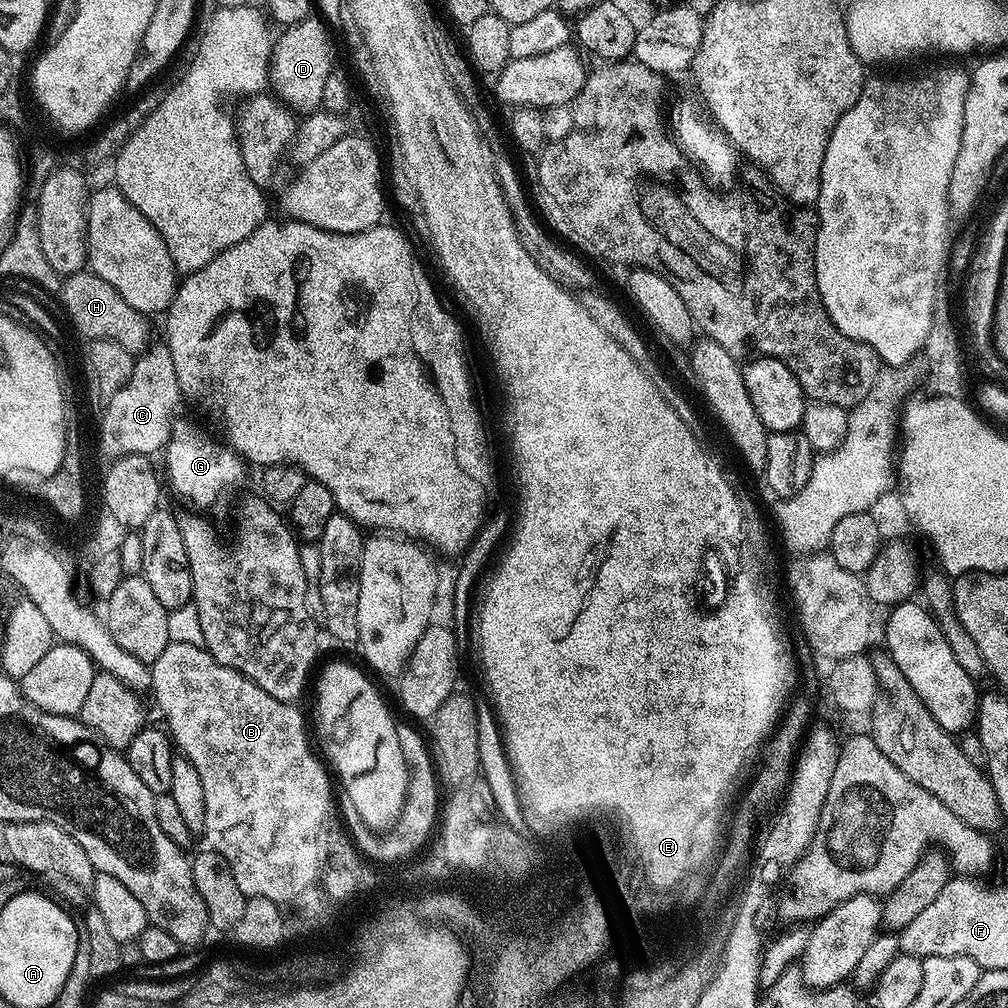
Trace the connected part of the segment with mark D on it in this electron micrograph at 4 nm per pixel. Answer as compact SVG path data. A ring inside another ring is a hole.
M309 18L287 25L281 36L275 37L272 58L268 62L267 83L284 108L296 114L315 112L323 105L326 78L334 71L329 29L320 18ZM300 112L300 113L299 113Z

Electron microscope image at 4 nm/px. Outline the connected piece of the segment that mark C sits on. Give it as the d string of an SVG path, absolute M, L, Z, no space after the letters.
M160 349L143 353L135 359L130 378L110 400L103 419L103 427L96 435L96 442L106 460L123 456L147 455L167 447L172 436L175 414L181 404L180 387L174 371L174 362L167 351Z

